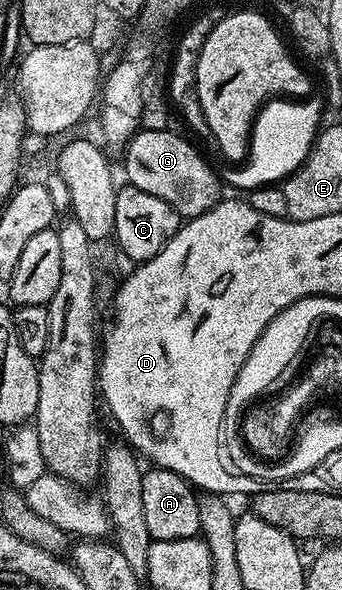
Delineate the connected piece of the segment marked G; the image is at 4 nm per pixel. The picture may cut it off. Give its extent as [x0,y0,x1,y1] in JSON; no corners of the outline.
[125,128,220,220]

